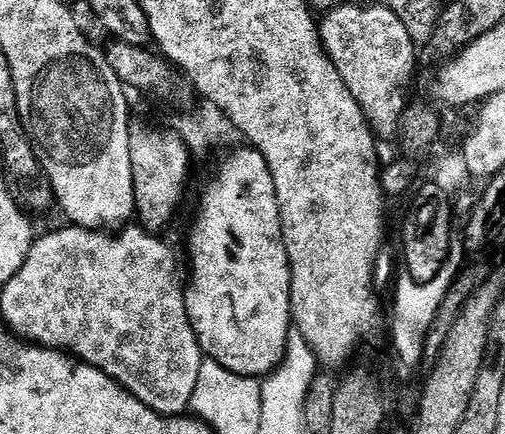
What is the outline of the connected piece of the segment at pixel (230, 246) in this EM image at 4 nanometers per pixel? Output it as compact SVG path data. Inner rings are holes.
M259 156L256 159L256 162L245 159L239 160L234 167L222 165L221 170L206 186L189 236L189 250L192 253L194 270L193 280L192 282L190 280L187 292L190 299L190 311L202 335L206 338L208 351L211 354L213 352L212 357L239 374L259 378L271 374L282 363L287 352L289 335L293 328L293 272L292 258L289 255L288 242L285 240L284 213L280 196L277 193L276 175L270 169L269 162L264 157Z

